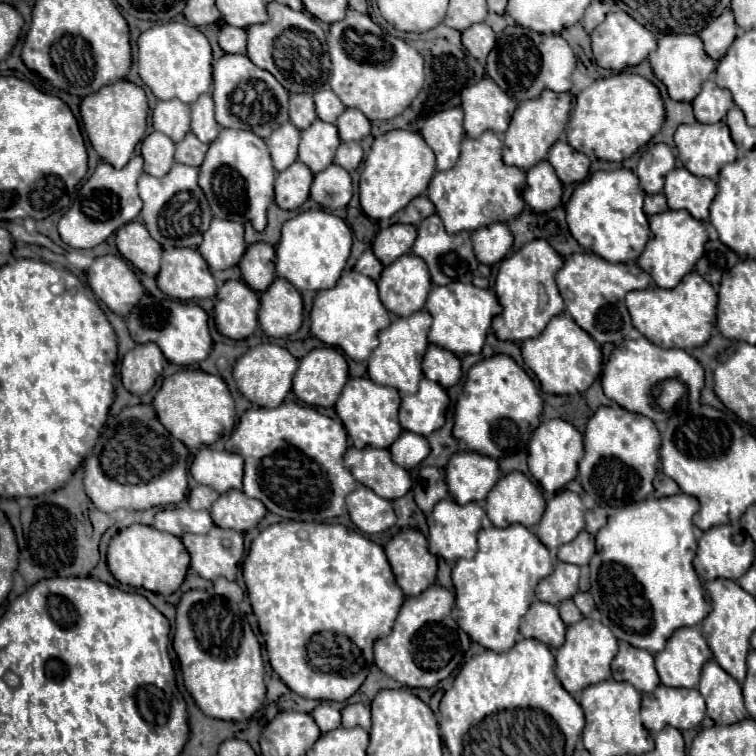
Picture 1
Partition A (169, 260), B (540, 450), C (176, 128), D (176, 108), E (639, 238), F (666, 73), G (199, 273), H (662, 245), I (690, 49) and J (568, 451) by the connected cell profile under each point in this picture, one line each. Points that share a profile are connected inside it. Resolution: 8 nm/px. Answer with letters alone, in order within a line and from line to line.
A G
B J
C D
E
F I
H

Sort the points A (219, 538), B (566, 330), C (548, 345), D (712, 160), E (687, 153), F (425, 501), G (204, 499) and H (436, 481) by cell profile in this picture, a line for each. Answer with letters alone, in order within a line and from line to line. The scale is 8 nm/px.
A
B C
D E
F H
G

